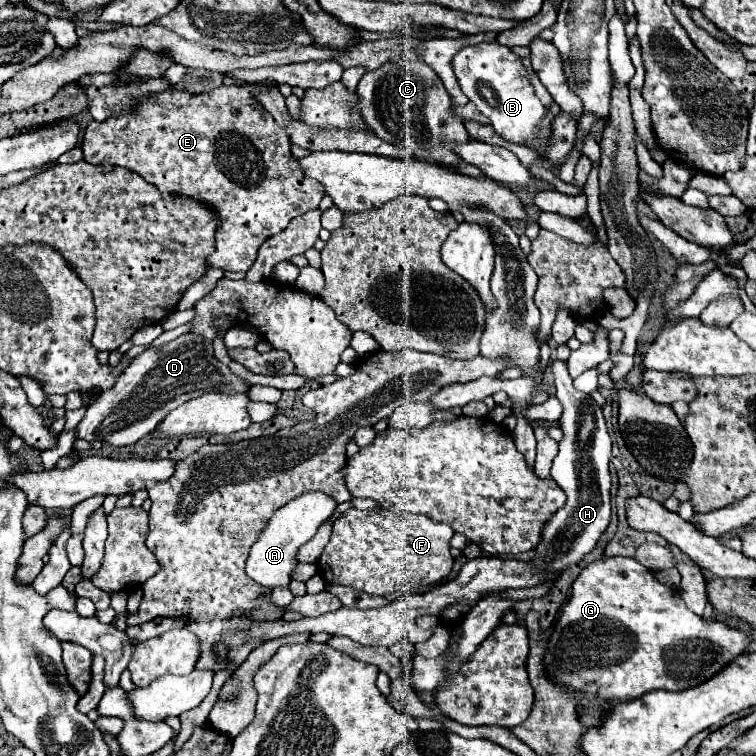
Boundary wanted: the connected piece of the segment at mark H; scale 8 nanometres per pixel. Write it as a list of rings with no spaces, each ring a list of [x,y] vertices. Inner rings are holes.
[[[552,360],[550,370],[554,374],[556,384],[556,398],[562,402],[564,412],[560,418],[560,428],[564,432],[564,438],[560,442],[560,452],[552,462],[552,478],[564,488],[568,500],[566,506],[548,522],[548,528],[544,528],[544,542],[538,544],[536,556],[532,562],[546,570],[566,570],[570,564],[576,564],[582,560],[584,554],[588,554],[598,538],[604,534],[604,530],[610,524],[610,446],[612,440],[608,436],[606,420],[602,414],[602,408],[588,398],[588,394],[574,388],[572,378],[568,374],[568,366],[562,360]],[[592,412],[594,416],[594,428],[588,434],[588,438],[582,442],[578,436],[582,414]]]

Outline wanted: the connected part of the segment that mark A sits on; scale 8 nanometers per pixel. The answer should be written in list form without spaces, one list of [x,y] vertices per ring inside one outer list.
[[[308,492],[308,494],[298,496],[296,500],[288,502],[286,506],[278,508],[272,514],[272,518],[268,520],[268,524],[262,530],[256,544],[250,548],[250,554],[246,560],[246,574],[256,584],[270,588],[270,590],[288,586],[292,582],[292,572],[298,566],[296,554],[298,554],[300,546],[306,544],[308,540],[312,540],[312,536],[316,534],[320,524],[332,516],[334,508],[336,508],[336,502],[322,492]]]

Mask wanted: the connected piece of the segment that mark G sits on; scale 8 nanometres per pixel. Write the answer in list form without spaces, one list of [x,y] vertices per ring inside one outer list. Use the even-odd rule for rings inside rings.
[[[612,556],[588,564],[572,584],[572,594],[558,610],[554,622],[554,634],[550,632],[548,648],[544,656],[544,670],[548,680],[562,686],[566,694],[576,702],[588,702],[584,688],[596,684],[596,700],[610,704],[630,702],[652,690],[682,692],[690,686],[698,686],[710,680],[736,656],[746,652],[746,646],[754,642],[750,632],[732,628],[720,618],[702,618],[694,614],[682,600],[678,588],[670,588],[658,582],[654,572],[642,566],[636,558]]]

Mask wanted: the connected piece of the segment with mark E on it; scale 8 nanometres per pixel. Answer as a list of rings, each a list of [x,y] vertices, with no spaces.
[[[232,86],[214,88],[208,96],[164,92],[144,100],[134,114],[90,122],[82,140],[82,152],[86,162],[130,168],[162,192],[192,196],[214,208],[220,216],[220,228],[216,234],[216,252],[208,258],[208,264],[230,272],[250,270],[260,244],[280,232],[292,218],[308,212],[308,208],[316,208],[324,196],[324,188],[320,188],[316,180],[296,180],[296,176],[292,176],[294,156],[290,154],[286,130],[256,104],[250,92]]]

